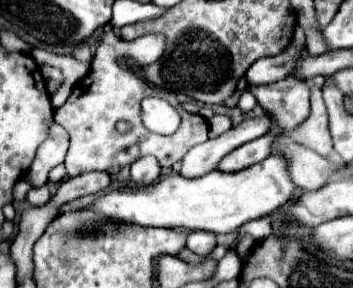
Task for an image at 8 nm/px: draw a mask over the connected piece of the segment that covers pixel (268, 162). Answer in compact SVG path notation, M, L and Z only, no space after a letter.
M270 154L266 160L252 164L248 168L242 168L238 172L220 172L214 170L206 176L200 178L180 178L180 176L164 176L160 182L152 186L128 186L120 190L112 190L106 196L98 198L96 202L90 204L90 208L98 210L110 220L116 222L132 222L140 226L162 226L162 228L174 228L174 226L184 226L188 230L206 230L212 234L230 234L236 232L242 224L250 220L258 220L262 216L272 214L274 210L290 204L296 200L296 184L290 180L288 174L288 160L282 154Z

